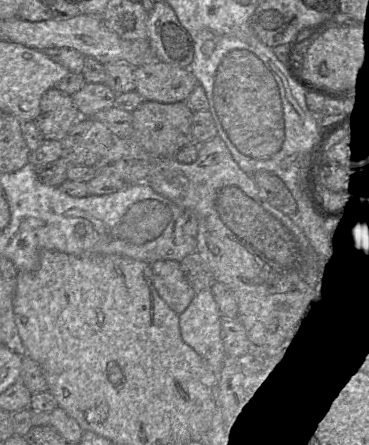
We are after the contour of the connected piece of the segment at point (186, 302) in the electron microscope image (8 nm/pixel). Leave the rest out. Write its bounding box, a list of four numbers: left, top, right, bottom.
[151,260,196,314]

